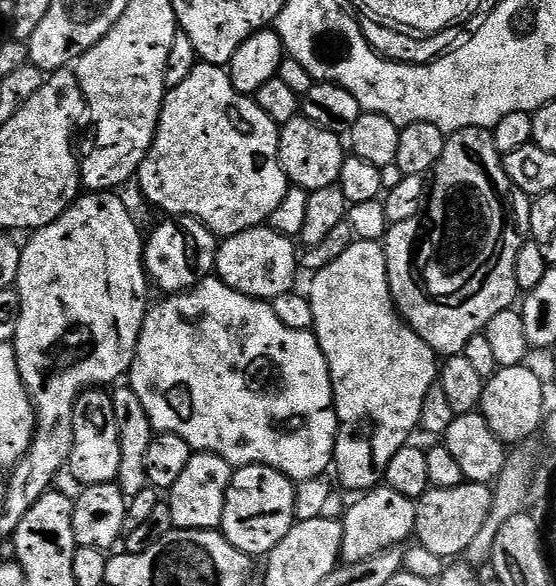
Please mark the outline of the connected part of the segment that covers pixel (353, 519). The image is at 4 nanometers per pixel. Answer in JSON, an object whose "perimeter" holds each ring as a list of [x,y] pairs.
{"perimeter":[[[377,486],[365,491],[357,500],[360,500],[357,504],[347,505],[342,517],[344,533],[340,554],[347,563],[356,564],[359,560],[378,556],[393,546],[403,545],[403,540],[415,533],[417,501],[413,497],[398,494],[398,490],[387,486]]]}

